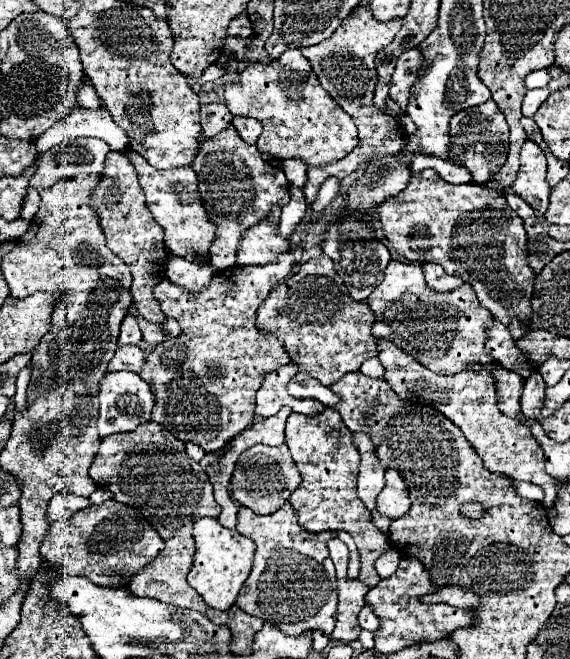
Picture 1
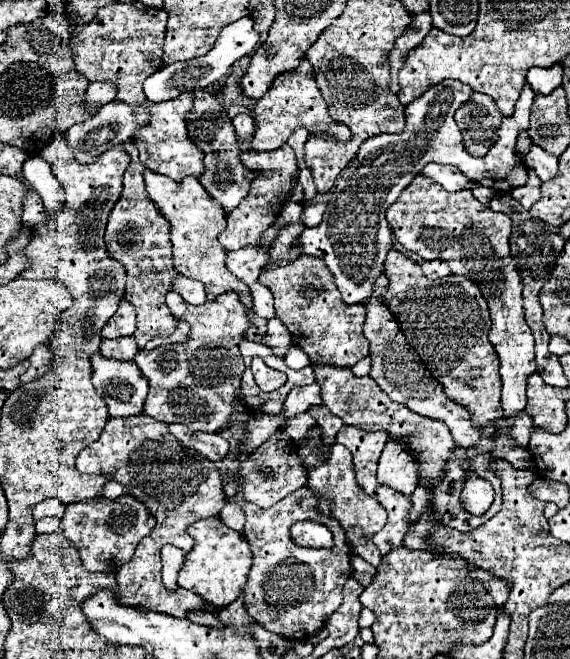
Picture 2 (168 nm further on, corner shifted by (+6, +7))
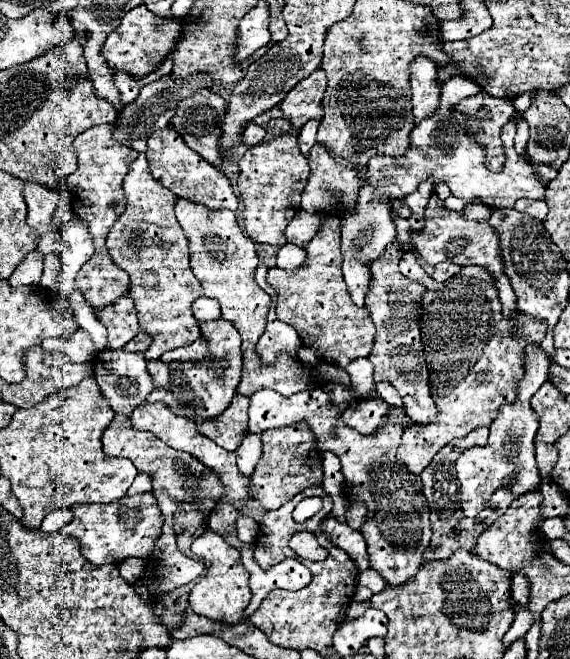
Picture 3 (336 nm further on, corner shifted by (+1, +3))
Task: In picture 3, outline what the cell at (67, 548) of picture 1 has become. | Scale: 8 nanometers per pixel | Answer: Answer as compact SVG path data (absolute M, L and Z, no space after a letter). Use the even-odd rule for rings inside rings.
M141 493L135 497L135 507L125 509L125 503L78 503L71 507L73 521L67 523L61 531L65 535L75 537L81 543L81 553L89 563L93 565L119 565L121 561L129 557L141 557L145 559L149 551L153 549L155 539L161 535L163 517L159 513L157 501L151 493Z

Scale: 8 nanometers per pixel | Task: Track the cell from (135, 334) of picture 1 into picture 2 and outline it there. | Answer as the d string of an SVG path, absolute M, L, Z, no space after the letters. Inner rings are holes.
M122 301L118 305L118 311L110 317L110 321L102 327L102 337L106 339L116 339L116 337L126 337L134 335L136 331L136 313L130 301Z

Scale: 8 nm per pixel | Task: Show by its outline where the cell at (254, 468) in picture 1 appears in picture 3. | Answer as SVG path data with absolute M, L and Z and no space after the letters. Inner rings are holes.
M305 423L265 431L261 435L261 441L263 441L263 457L259 459L255 473L251 475L249 495L257 499L267 511L275 511L299 491L323 483L321 457L315 447L315 437Z

